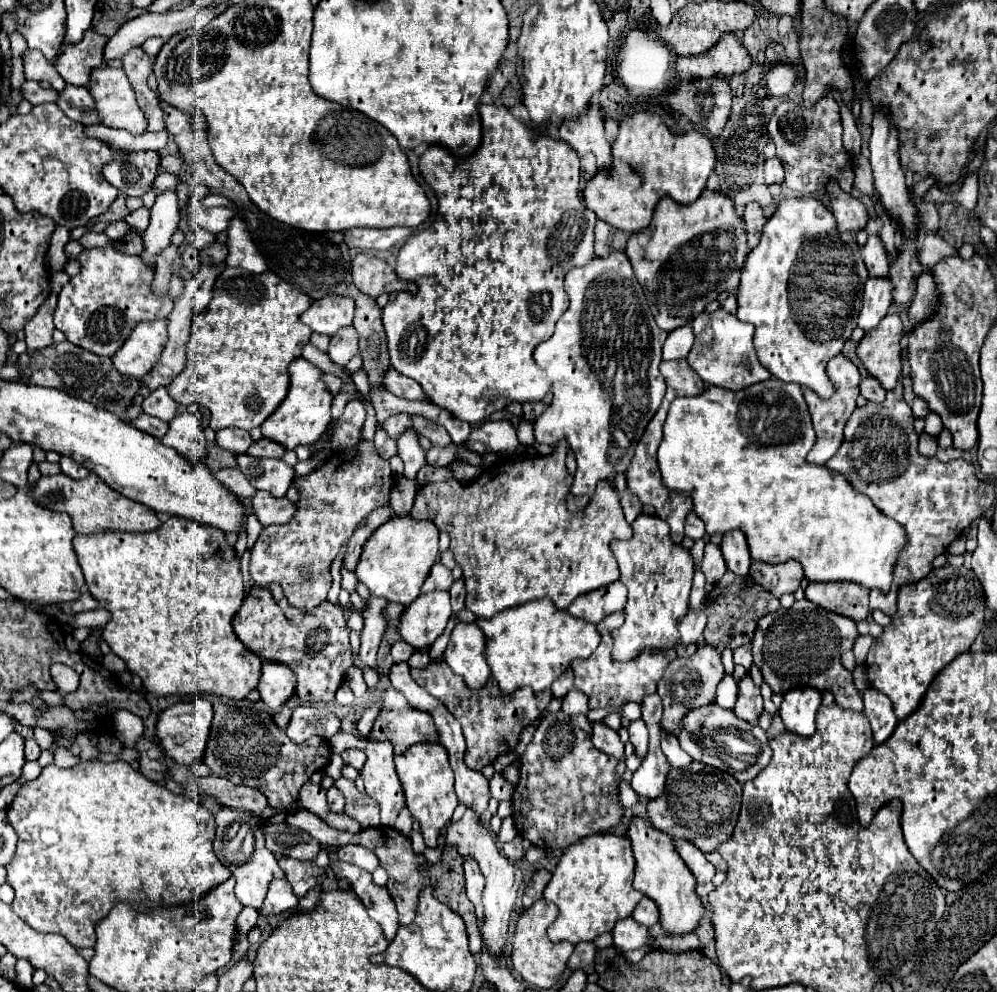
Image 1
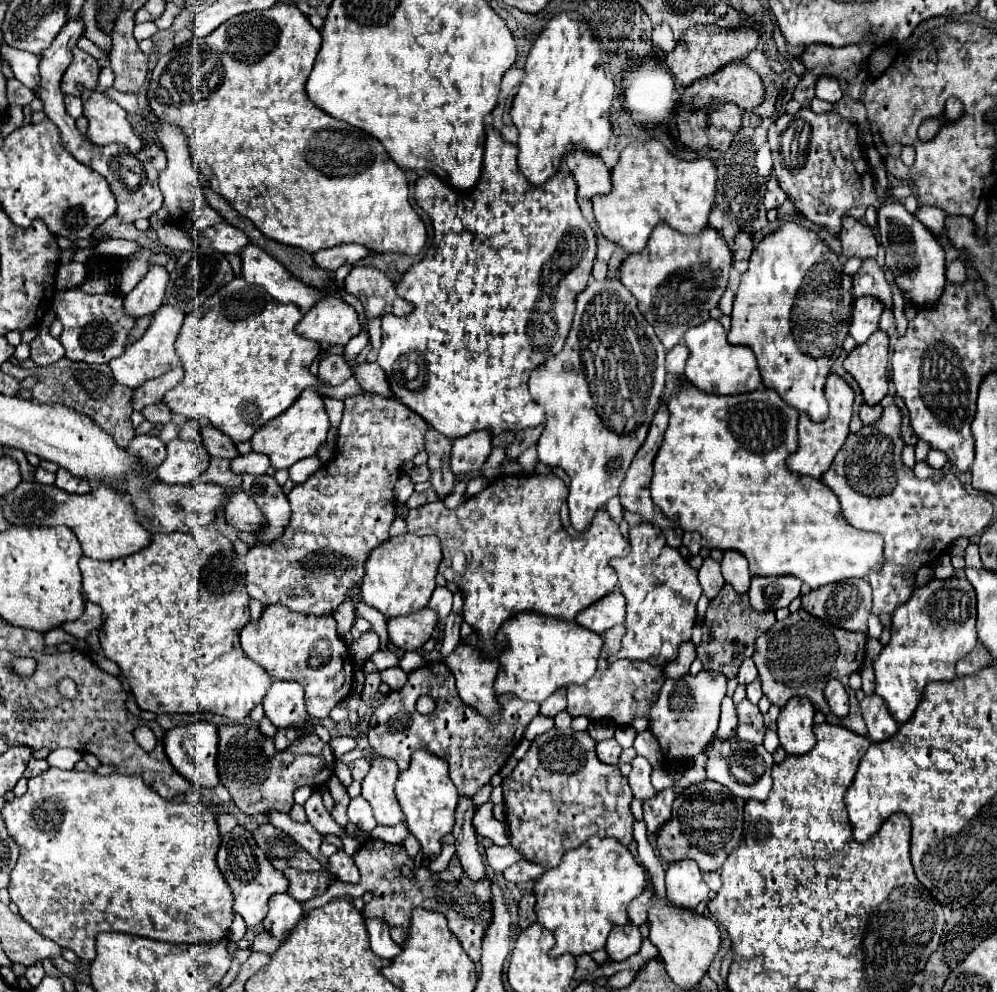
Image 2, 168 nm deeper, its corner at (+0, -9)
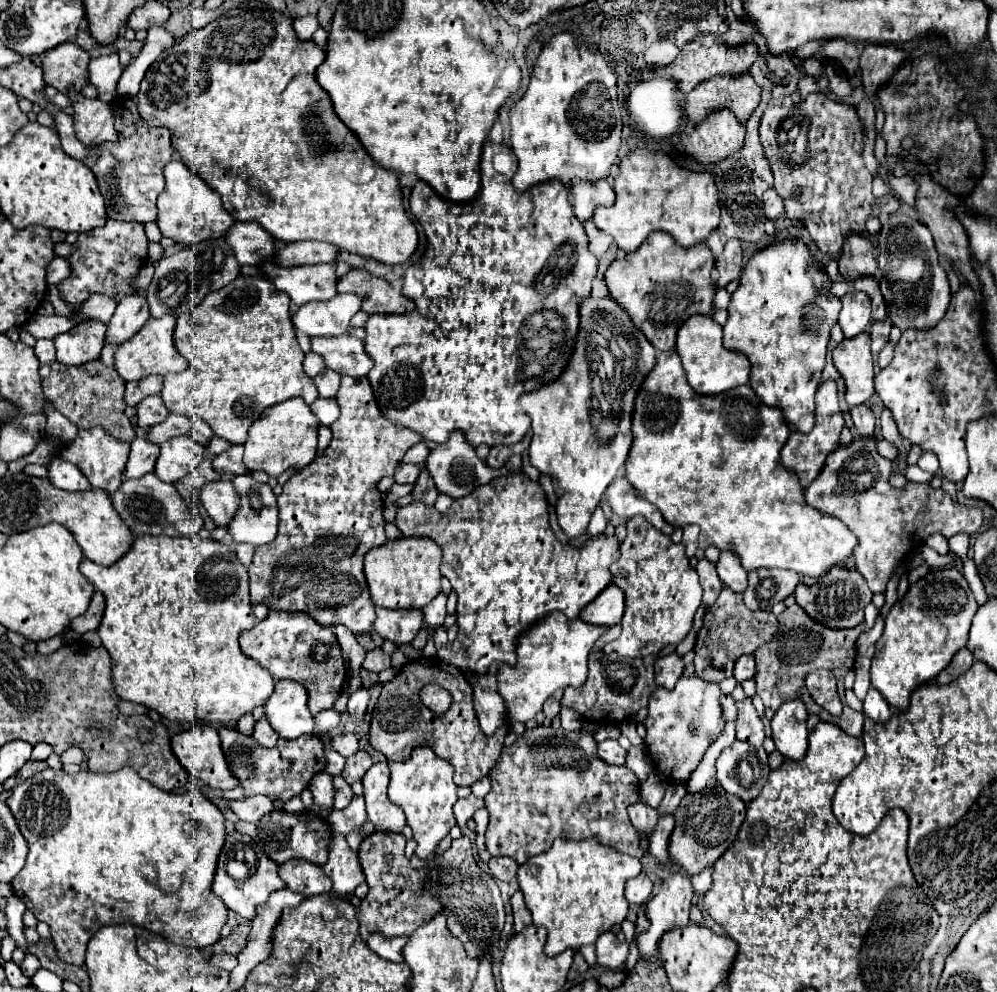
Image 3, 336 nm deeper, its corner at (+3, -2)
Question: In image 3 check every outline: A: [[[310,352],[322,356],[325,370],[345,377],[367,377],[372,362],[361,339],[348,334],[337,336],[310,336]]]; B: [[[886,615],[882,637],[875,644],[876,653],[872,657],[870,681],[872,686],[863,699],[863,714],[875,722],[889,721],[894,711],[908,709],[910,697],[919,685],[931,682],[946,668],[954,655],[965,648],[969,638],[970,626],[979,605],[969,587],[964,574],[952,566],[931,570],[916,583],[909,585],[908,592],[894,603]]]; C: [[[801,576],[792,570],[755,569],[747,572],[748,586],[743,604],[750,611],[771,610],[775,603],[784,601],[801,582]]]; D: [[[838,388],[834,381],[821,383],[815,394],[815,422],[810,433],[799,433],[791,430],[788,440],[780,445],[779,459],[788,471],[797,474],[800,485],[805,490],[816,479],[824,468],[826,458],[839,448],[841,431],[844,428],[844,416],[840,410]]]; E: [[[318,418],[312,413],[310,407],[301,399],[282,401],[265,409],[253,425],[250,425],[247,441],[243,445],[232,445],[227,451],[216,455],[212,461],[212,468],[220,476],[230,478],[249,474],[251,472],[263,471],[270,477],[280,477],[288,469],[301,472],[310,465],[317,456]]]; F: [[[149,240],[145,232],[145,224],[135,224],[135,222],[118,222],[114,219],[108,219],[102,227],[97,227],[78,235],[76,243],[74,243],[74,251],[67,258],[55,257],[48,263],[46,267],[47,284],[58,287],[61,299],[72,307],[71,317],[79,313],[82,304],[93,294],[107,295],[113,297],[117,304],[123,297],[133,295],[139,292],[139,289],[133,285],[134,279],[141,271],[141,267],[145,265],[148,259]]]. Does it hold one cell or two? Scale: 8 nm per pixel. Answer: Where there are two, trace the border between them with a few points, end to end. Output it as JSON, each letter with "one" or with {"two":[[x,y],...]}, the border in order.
{"A":"one","B":{"two":[[872,686],[883,698],[894,710]]},"C":"one","D":"one","E":{"two":[[243,445],[243,465],[249,472]]},"F":{"two":[[67,258],[69,274],[57,286]]}}

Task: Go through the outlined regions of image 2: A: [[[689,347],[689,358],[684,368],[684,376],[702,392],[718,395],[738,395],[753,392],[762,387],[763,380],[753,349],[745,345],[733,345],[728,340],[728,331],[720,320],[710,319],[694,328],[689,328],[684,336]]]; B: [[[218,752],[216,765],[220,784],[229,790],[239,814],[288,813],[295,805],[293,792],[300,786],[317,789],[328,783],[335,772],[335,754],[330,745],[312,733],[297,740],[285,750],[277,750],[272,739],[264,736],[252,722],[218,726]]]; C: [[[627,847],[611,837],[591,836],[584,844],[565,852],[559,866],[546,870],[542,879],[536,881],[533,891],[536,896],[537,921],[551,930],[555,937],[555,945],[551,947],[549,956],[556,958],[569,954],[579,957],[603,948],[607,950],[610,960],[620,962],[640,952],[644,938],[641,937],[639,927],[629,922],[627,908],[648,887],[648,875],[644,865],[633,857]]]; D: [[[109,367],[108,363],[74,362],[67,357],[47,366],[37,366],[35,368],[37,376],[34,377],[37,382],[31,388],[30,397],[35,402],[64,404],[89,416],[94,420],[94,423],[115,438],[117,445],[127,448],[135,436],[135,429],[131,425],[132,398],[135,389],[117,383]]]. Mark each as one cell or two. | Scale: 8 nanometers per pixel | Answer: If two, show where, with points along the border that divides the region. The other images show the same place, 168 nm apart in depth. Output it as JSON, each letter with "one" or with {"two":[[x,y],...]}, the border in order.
{"A":"one","B":"one","C":{"two":[[629,922],[617,925],[608,934],[604,948]]},"D":"one"}

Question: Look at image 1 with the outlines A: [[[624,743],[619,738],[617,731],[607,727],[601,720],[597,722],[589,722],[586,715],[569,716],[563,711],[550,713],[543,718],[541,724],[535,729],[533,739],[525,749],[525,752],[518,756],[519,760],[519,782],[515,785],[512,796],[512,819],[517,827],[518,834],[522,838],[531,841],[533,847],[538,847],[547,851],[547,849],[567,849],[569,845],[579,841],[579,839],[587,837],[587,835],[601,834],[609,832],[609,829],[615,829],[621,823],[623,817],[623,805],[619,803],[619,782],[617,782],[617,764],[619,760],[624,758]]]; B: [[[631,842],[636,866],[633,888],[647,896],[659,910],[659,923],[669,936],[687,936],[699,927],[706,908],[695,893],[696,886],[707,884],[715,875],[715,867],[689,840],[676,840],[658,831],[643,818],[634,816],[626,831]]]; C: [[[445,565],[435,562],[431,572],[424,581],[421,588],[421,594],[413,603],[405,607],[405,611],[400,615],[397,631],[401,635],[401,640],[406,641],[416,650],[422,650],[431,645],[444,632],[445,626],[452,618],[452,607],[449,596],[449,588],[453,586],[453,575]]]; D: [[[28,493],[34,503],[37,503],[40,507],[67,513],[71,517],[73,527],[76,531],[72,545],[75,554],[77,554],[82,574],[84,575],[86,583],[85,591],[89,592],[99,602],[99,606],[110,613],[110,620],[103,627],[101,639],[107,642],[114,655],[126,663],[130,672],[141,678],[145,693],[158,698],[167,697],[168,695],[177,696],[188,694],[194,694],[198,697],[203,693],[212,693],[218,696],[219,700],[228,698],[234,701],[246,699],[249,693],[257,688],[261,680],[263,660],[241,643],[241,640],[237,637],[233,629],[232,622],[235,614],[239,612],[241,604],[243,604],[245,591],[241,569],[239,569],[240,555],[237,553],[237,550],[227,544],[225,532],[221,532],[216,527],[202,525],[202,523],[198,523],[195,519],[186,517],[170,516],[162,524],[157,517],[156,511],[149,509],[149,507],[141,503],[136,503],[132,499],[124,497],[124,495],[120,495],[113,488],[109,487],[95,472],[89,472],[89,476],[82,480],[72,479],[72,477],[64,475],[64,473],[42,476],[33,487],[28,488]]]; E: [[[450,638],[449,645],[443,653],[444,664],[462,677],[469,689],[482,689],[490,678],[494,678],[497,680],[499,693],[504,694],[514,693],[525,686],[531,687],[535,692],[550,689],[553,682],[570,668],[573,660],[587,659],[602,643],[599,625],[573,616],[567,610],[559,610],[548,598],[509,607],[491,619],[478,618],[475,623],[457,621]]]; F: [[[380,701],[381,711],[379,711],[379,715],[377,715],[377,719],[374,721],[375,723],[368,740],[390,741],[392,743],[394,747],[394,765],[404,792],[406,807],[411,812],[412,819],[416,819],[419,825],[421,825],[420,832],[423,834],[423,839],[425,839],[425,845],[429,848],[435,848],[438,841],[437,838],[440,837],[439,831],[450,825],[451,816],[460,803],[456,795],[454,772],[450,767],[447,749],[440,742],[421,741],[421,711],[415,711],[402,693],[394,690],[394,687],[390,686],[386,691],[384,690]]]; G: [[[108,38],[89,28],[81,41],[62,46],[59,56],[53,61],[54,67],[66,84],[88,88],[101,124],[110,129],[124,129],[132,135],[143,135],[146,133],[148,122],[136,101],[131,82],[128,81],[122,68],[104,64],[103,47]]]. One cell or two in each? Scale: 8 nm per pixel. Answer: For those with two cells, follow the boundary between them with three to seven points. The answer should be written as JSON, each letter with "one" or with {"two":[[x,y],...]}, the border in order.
{"A":{"two":[[592,724],[592,743],[618,760]]},"B":{"two":[[675,841],[673,846],[677,856],[687,867],[697,884]]},"C":{"two":[[448,592],[432,590],[421,594]]},"D":{"two":[[162,524],[144,532],[109,530],[100,533],[76,534]]},"E":{"two":[[476,622],[485,637],[485,661],[488,664],[492,677]]},"F":{"two":[[422,742],[417,742],[401,754],[394,756]]},"G":{"two":[[103,64],[94,68],[89,73],[87,86]]}}

